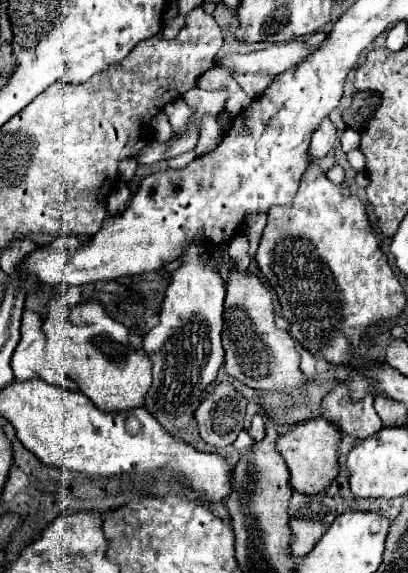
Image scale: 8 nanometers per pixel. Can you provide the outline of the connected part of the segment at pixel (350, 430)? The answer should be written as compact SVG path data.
M338 384L330 394L326 394L322 402L322 414L344 434L370 438L382 426L372 402L372 394L366 394L362 400L352 400L348 388L344 384Z

